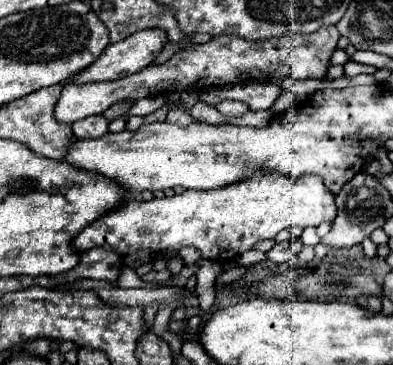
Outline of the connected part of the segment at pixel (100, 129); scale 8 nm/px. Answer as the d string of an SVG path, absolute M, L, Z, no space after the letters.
M102 115L86 117L72 125L72 133L78 139L100 139L108 133L108 121Z

